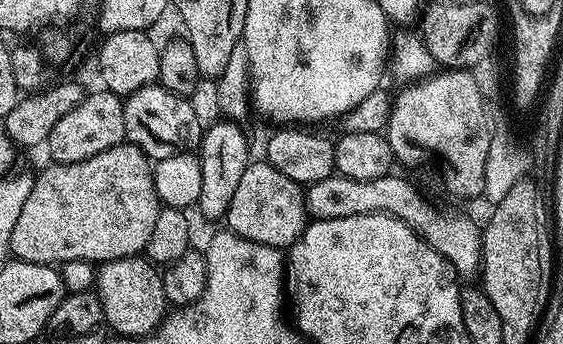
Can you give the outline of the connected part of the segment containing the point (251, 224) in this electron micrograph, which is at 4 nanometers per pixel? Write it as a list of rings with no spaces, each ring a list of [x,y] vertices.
[[[252,160],[245,167],[245,175],[241,175],[237,191],[229,203],[229,211],[225,218],[226,228],[241,235],[241,239],[261,243],[268,249],[287,251],[308,224],[304,186],[289,179],[289,175],[281,175],[281,171],[268,165],[266,160]]]

